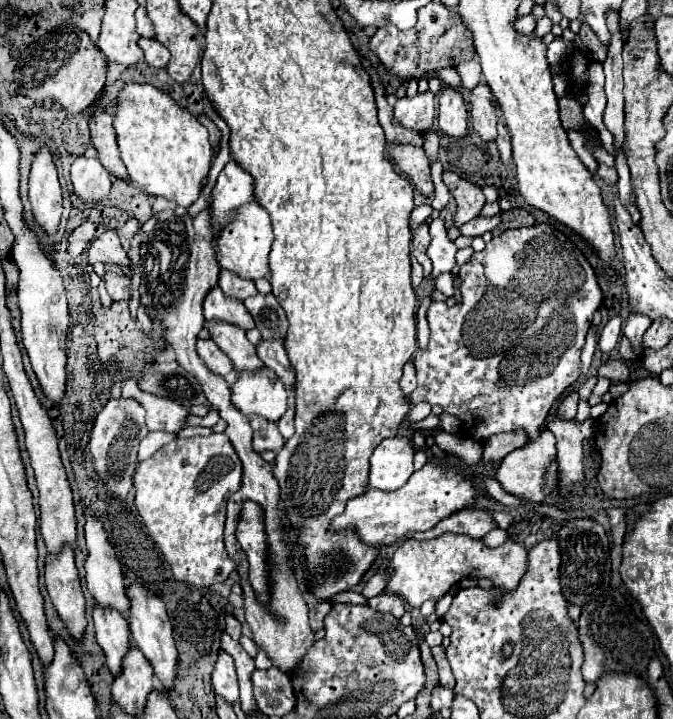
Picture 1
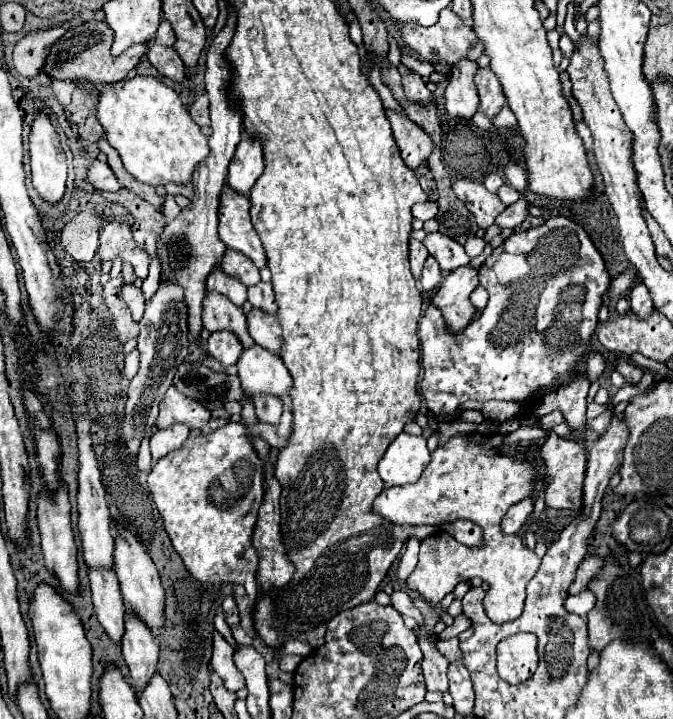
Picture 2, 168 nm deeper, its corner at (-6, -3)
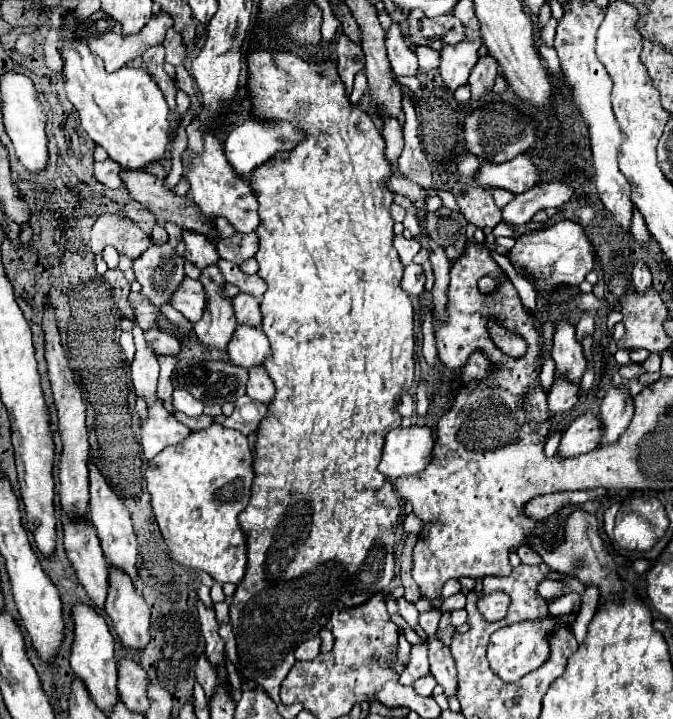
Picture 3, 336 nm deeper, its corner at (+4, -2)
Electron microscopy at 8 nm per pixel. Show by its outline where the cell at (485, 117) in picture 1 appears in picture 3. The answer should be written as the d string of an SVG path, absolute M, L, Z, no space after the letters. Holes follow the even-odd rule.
M490 54L478 58L476 66L470 72L470 80L468 80L470 88L472 88L472 98L480 100L486 92L490 92L492 86L494 86L494 78L496 76L498 76L496 58L492 58Z

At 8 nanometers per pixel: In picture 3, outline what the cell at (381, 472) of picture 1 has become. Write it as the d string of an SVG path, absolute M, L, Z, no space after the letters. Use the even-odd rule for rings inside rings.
M428 426L394 428L386 434L382 462L378 470L388 480L418 474L430 464L432 446L434 436Z

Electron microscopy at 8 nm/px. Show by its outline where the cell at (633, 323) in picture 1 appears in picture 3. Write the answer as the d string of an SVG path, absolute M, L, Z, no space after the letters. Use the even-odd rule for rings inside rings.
M636 262L634 264L634 270L632 270L632 284L634 284L634 290L638 290L640 294L652 286L652 276L650 276L650 268L646 262Z

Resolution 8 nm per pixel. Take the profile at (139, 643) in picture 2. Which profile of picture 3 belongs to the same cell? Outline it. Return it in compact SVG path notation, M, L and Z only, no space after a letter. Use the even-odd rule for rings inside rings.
M110 566L108 598L104 604L106 614L112 618L114 630L122 644L134 650L146 648L150 642L150 610L144 598L136 592L130 576Z

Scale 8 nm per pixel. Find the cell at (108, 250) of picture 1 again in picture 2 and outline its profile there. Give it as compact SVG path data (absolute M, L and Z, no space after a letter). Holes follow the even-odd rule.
M110 223L102 229L100 233L100 249L98 255L102 261L114 261L116 257L120 257L122 261L130 263L134 267L134 273L140 279L148 277L148 265L150 265L150 257L146 251L142 251L134 239L132 239L132 231L128 225L120 225L120 223Z

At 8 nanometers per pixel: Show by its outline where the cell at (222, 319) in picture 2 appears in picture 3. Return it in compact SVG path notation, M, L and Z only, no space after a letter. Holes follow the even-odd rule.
M184 278L182 286L178 286L178 290L174 290L174 294L170 298L170 304L180 314L184 314L184 318L188 318L190 322L198 322L202 318L204 304L206 304L202 284L198 280Z

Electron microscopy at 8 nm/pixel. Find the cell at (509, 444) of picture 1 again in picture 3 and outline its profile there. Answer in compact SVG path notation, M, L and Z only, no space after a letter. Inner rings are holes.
M568 378L554 380L548 394L548 408L552 414L568 412L580 398L580 384L570 382Z

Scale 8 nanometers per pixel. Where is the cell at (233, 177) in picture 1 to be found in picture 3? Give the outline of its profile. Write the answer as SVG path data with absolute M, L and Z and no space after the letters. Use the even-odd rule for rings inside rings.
M246 120L242 126L236 126L224 144L224 154L228 162L232 164L234 172L240 176L246 176L256 166L268 162L278 152L290 152L300 140L304 138L304 132L292 126L290 122L260 122L260 120Z

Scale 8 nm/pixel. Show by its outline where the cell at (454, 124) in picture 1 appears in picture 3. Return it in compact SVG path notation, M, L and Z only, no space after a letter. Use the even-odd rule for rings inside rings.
M468 40L454 46L444 46L440 50L440 74L444 84L454 92L460 84L468 82L468 74L474 68L474 62L478 60L478 48L482 46L482 40Z

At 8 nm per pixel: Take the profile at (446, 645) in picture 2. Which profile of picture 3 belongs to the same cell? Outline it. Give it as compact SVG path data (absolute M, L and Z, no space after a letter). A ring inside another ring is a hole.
M444 612L442 618L440 618L440 626L438 626L438 638L440 638L444 644L450 644L452 634L454 634L454 626L450 624L450 612Z

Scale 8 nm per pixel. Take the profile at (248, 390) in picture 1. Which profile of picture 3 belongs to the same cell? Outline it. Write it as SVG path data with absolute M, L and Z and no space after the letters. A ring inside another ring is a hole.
M236 326L234 338L230 340L230 346L226 348L230 362L250 370L254 366L264 364L264 360L270 356L270 344L266 334L256 326Z

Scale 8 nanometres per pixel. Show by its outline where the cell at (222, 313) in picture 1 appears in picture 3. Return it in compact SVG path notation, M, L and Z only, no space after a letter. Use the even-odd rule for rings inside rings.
M182 230L182 238L186 244L186 252L184 252L186 260L196 264L200 270L206 266L212 266L220 260L218 250L216 250L216 242L212 242L204 234L198 234L192 230Z

